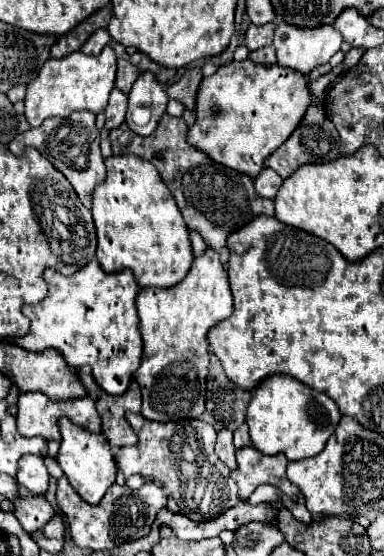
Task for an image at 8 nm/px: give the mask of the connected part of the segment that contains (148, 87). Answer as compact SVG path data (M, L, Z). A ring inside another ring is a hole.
M150 71L142 73L142 75L138 77L136 85L132 87L132 91L128 93L128 113L126 113L126 123L128 123L128 127L130 127L134 133L142 135L142 137L152 135L154 129L156 129L156 125L158 125L158 121L160 121L160 117L166 113L166 103L168 103L168 97L166 97L166 93L164 93L162 89L158 89L158 83L156 83L154 73L150 73ZM138 105L150 107L150 111L152 111L152 119L150 119L150 123L144 125L144 127L136 127L134 121L132 121L132 117L130 117L132 107L138 107Z

